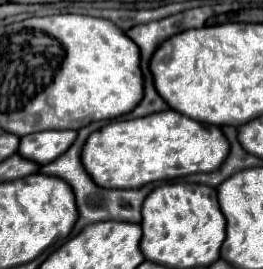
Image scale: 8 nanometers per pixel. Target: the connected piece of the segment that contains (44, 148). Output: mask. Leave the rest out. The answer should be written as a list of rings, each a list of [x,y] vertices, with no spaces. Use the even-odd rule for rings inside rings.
[[[78,131],[30,133],[20,139],[18,153],[30,161],[46,165],[46,163],[58,159],[58,155],[62,155],[62,151],[66,151],[66,147],[70,147],[70,143],[74,143],[76,135],[78,135]]]

